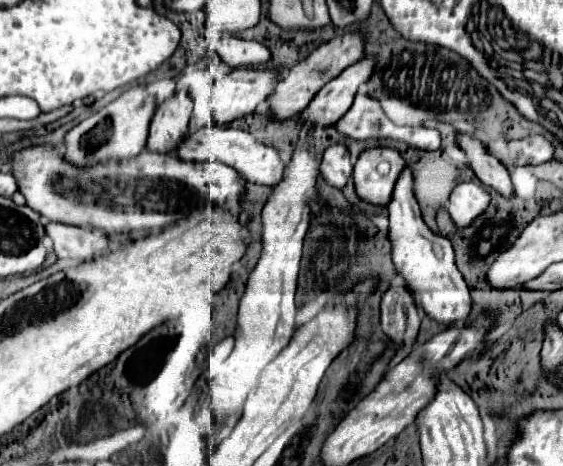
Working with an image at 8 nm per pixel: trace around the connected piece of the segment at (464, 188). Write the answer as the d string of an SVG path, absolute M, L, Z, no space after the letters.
M462 182L458 184L450 194L448 212L452 220L458 222L458 226L468 226L476 214L482 214L490 202L490 194L474 182Z

